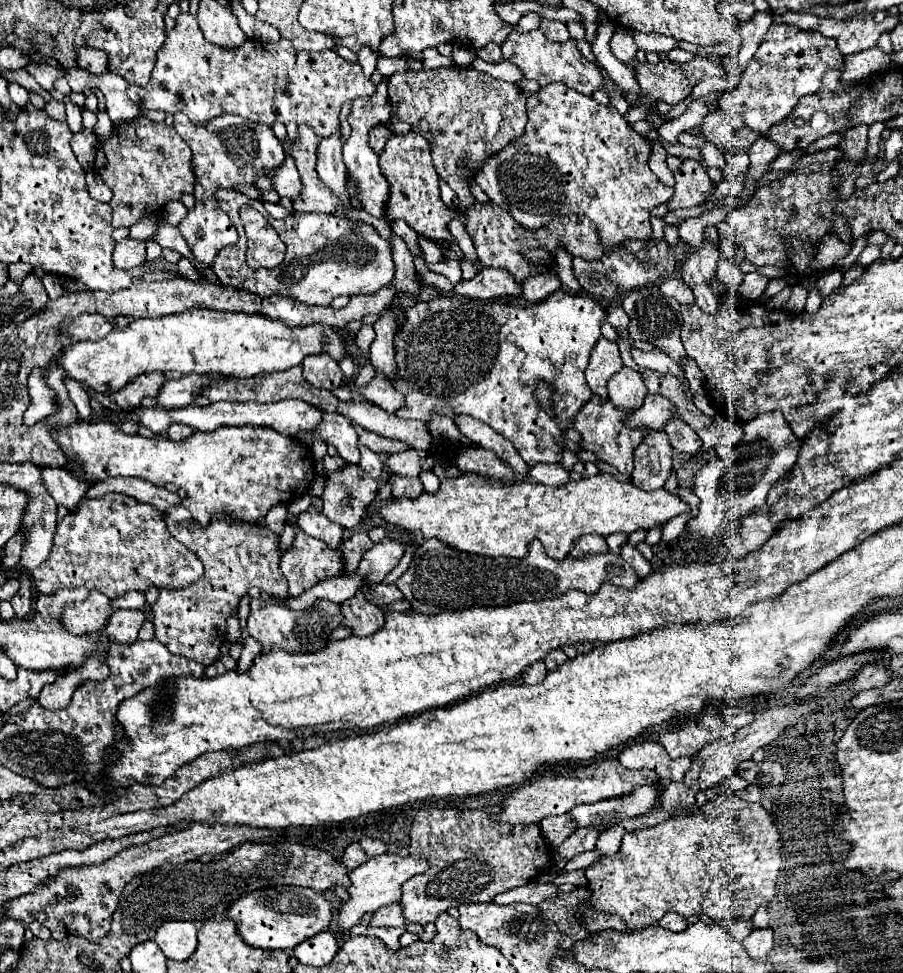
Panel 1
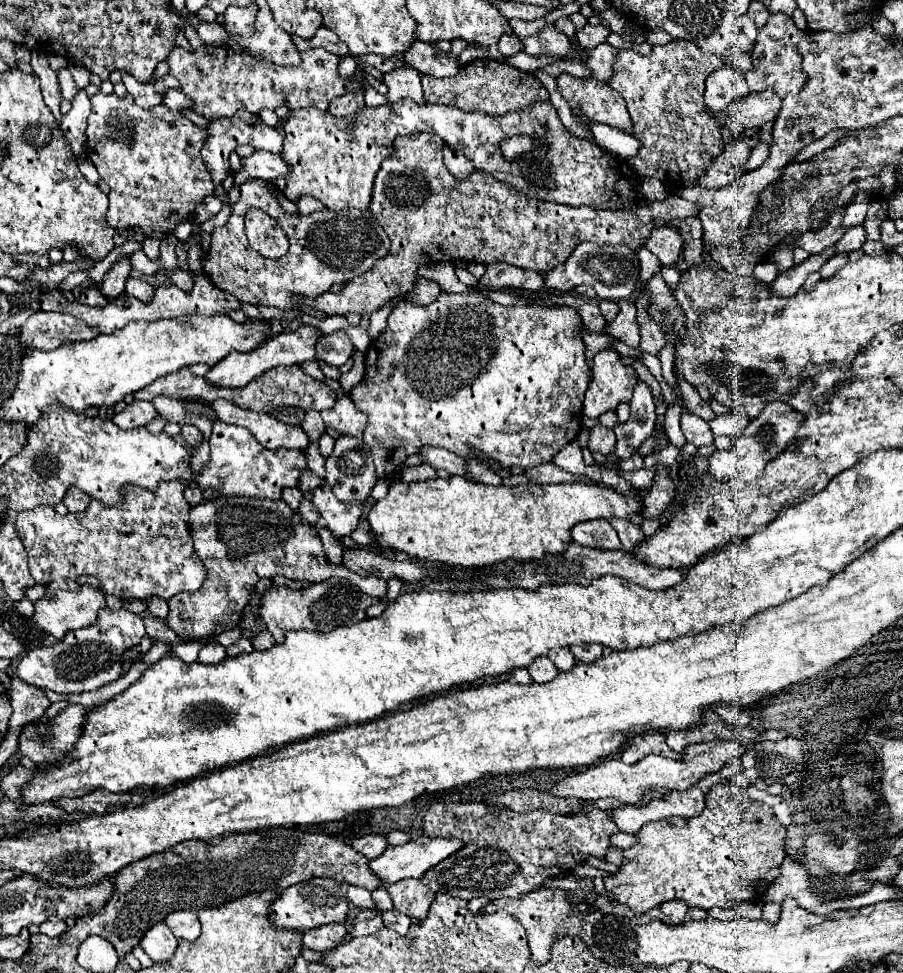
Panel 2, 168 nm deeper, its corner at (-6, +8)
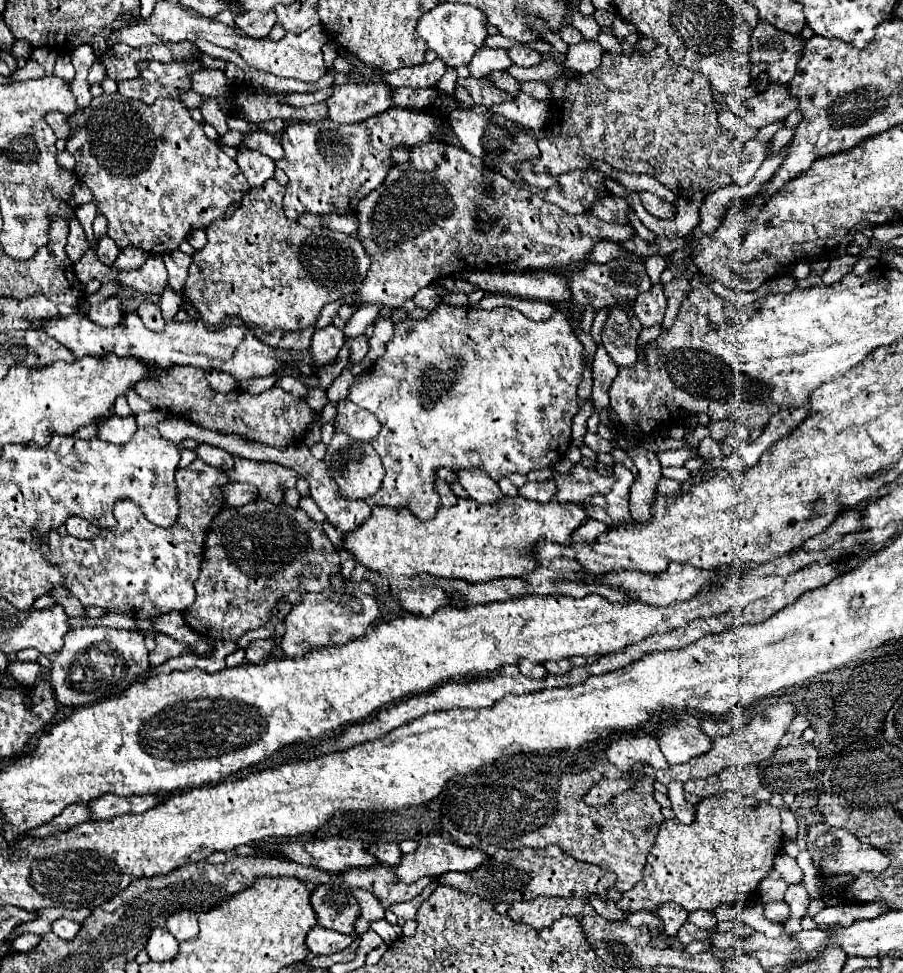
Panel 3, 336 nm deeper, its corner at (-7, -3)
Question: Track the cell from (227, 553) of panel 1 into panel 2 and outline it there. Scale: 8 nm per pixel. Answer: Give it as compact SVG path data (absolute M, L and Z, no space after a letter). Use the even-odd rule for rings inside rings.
M232 496L208 500L190 508L188 528L194 540L194 550L208 568L208 576L200 590L172 596L168 602L170 612L166 624L182 642L212 638L236 628L242 620L244 606L248 606L250 592L260 578L286 576L292 580L320 582L338 576L356 584L372 598L382 598L388 590L388 584L376 576L362 578L352 574L348 568L342 568L342 564L330 564L318 538L318 530L312 524L302 522L298 512L290 510L282 500L272 502Z

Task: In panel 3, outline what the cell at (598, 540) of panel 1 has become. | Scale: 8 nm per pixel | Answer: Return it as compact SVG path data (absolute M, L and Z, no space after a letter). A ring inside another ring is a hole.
M589 517L589 519L585 519L585 523L577 531L573 531L571 541L573 543L593 543L605 531L607 531L607 525L605 523L595 521L595 519Z

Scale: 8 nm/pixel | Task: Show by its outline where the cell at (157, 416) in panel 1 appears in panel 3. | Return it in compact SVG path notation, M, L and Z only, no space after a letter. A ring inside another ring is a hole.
M115 413L109 415L107 419L99 421L99 431L97 431L97 437L103 439L103 441L109 441L109 443L127 443L133 433L137 431L137 423L135 423L135 417L117 417Z

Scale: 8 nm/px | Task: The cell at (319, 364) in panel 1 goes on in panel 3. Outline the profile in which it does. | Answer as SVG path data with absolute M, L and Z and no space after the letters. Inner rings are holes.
M359 335L355 339L347 339L347 345L351 347L351 361L353 363L359 363L369 351L369 339L365 335Z

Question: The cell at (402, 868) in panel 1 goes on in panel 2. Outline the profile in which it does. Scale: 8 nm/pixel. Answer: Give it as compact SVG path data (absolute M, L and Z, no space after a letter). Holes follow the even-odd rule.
M420 836L402 846L388 846L384 854L368 862L368 868L382 880L384 886L388 886L404 878L422 876L462 846L464 844L460 844L460 840Z

